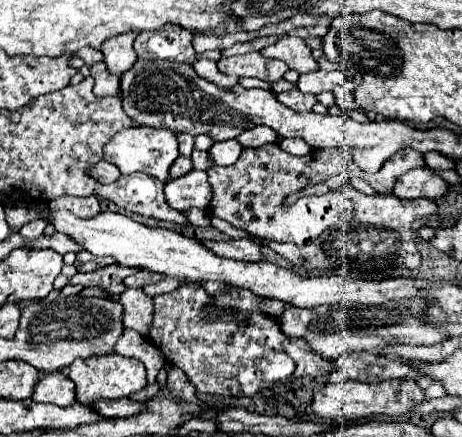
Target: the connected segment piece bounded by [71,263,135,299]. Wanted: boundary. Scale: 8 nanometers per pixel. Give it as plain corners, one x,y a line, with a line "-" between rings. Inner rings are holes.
109,265
109,267
103,267
103,269
97,269
93,273
77,273
75,277
71,277
71,283
77,285
81,283
83,287
99,287
103,291
109,293
109,297
117,299
123,291
125,291
125,285
123,285
123,279
133,273
135,269
131,267
121,267
121,265

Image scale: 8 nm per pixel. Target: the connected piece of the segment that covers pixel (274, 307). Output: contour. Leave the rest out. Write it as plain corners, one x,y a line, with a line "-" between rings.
263,301
261,303
261,307
259,307
259,311
261,313
267,313
267,315
271,315
271,317
275,317
275,319
279,319
279,315
285,311
285,305
281,303
281,301

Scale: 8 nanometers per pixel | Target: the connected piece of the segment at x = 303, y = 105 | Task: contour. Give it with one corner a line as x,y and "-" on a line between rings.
293,89
293,91
287,91
287,93
279,93
277,99
283,105
287,105
289,109
293,109
293,111
311,111
311,107
317,103
315,95
305,95
299,89

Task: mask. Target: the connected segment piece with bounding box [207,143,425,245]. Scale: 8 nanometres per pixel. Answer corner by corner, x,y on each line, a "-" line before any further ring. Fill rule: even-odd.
269,143
259,149
243,149
239,161
229,167
213,167
207,171
209,183
213,187
211,211
219,219
225,219
233,227
243,229
259,239
291,241
297,245
305,245
315,241
325,229
347,221
347,217
341,215
341,197
339,197
339,223
337,223
337,209
333,195
321,195
321,197
305,195
299,201
295,201
291,207
283,205
285,197
305,189
307,185
323,183
327,177
339,175
343,171
351,175
359,175
365,181
379,181
381,185
377,183
377,187
381,189
381,193
391,193
395,181
403,173
417,167
425,167
425,161
423,155
413,149
401,149
377,173
367,175
353,163
351,153
343,149
323,149
317,151
317,159
313,159
311,155
305,157
289,155
277,143

